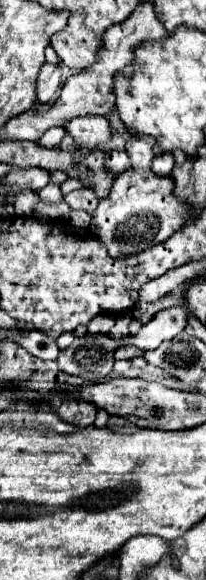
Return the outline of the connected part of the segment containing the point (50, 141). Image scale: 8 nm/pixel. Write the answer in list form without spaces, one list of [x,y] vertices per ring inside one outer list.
[[[66,125],[54,126],[47,131],[38,141],[41,147],[56,149],[59,146],[62,138],[66,134]]]

